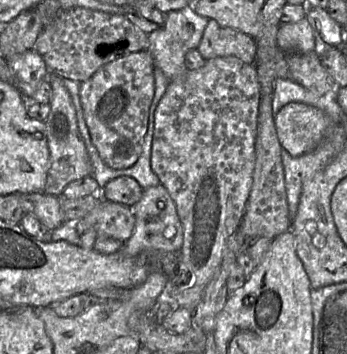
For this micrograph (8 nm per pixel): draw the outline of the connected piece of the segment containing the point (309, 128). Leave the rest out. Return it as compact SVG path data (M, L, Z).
M290 102L275 115L280 144L293 157L317 148L323 142L329 126L327 114L302 102Z

